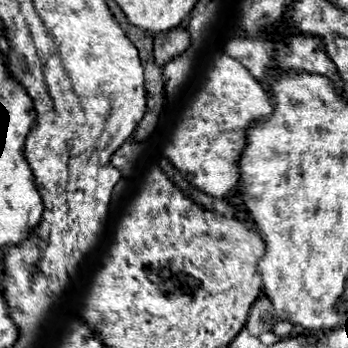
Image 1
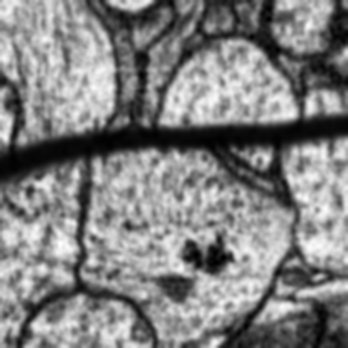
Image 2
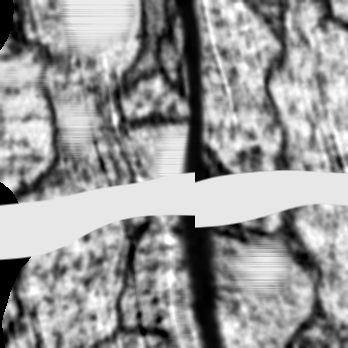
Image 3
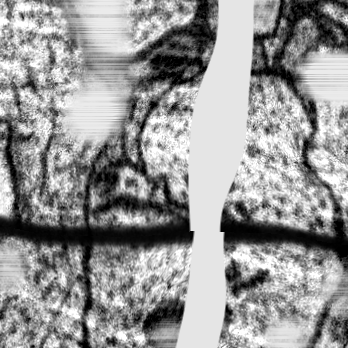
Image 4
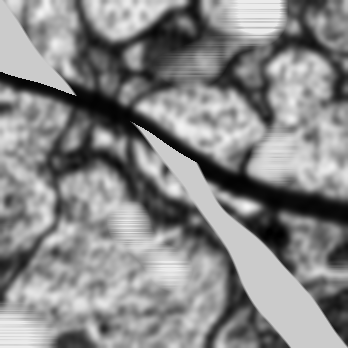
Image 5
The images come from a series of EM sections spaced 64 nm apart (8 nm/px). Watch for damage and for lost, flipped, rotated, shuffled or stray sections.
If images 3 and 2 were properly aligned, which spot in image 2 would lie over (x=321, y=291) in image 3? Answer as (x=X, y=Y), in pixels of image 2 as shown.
(x=299, y=229)

